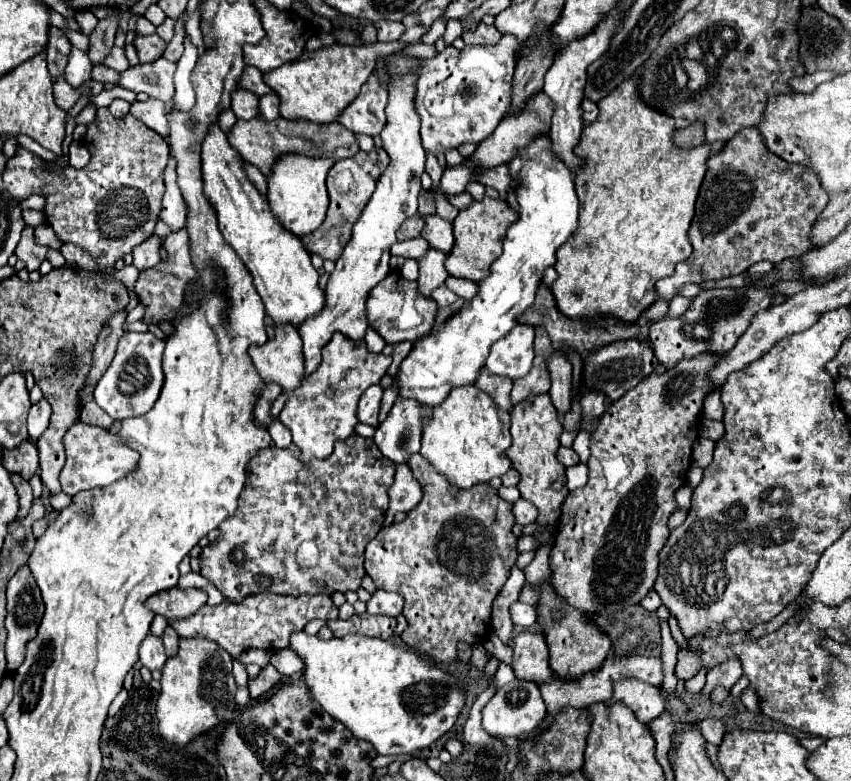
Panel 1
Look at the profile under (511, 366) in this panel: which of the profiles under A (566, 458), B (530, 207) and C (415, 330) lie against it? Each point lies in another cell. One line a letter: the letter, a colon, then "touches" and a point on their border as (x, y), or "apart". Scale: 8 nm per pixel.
A: apart
B: touches (497, 340)
C: apart

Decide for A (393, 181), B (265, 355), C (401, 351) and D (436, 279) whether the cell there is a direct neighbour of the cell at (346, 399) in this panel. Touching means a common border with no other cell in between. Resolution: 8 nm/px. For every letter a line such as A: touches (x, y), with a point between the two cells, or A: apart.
A: touches (328, 342)
B: touches (299, 386)
C: touches (391, 361)
D: apart

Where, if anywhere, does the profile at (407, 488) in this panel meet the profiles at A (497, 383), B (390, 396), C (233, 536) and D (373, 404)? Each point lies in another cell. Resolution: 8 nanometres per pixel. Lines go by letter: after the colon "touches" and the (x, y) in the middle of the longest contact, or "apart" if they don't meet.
A: apart
B: apart
C: touches (389, 495)
D: apart

